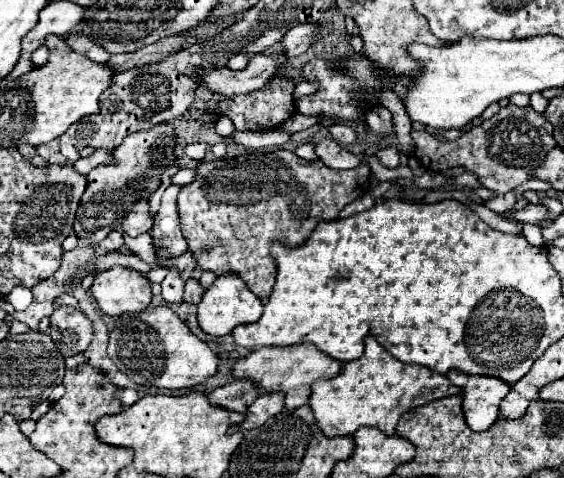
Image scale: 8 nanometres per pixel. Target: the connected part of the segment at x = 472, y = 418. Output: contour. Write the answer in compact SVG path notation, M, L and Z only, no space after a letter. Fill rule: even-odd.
M448 371L446 377L462 389L462 411L464 421L472 431L486 431L500 415L500 401L508 395L510 387L498 383L498 379L482 375L462 375Z

